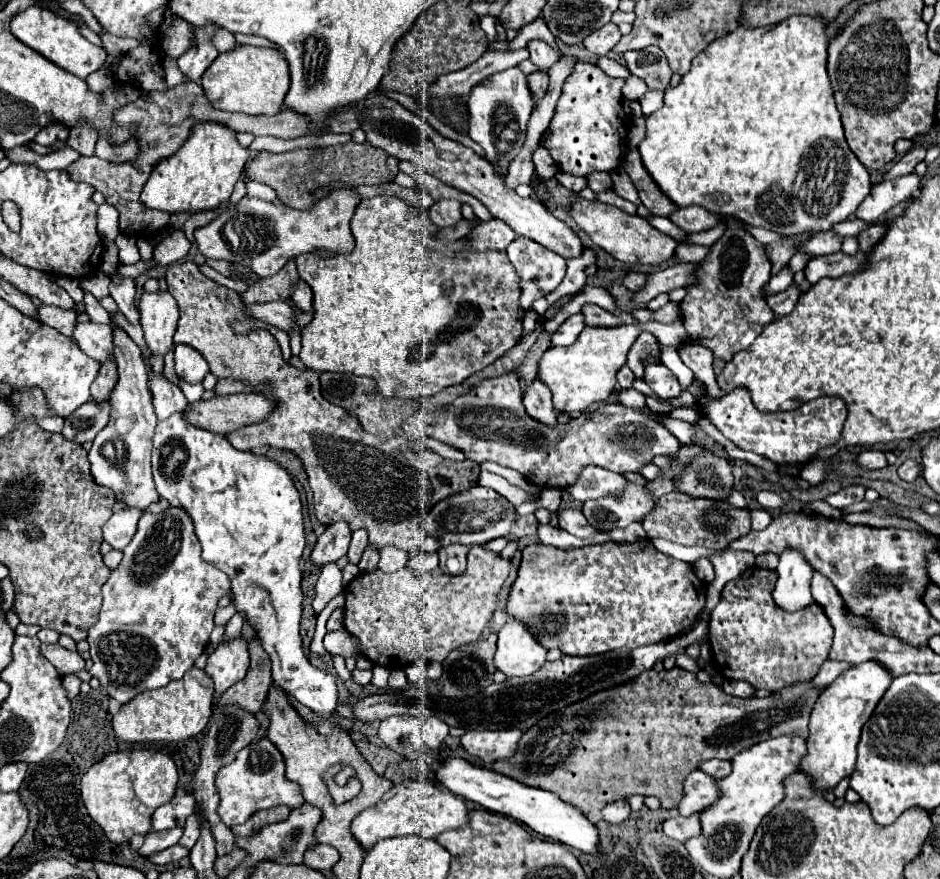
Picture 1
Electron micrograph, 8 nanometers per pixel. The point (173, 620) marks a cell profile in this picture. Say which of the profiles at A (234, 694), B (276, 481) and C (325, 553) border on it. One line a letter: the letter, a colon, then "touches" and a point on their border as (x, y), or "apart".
A: apart
B: touches (201, 548)
C: apart

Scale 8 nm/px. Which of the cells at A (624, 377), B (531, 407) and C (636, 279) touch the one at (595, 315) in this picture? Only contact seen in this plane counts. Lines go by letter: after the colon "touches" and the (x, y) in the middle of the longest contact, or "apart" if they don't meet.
A: apart
B: apart
C: apart

